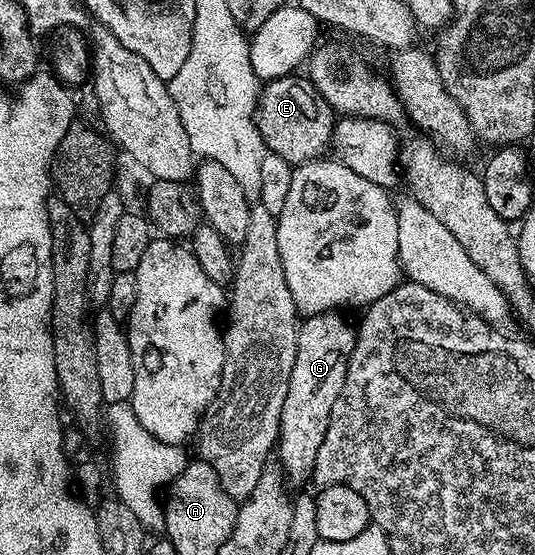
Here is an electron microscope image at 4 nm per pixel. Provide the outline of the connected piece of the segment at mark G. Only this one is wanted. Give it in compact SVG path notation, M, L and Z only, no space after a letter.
M339 310L323 311L307 316L297 326L298 345L294 353L294 370L290 372L290 389L286 389L286 401L282 405L280 438L278 440L278 466L285 480L296 487L311 480L314 460L322 449L322 437L330 425L330 413L342 385L346 381L346 369L356 344L356 327L343 319Z

